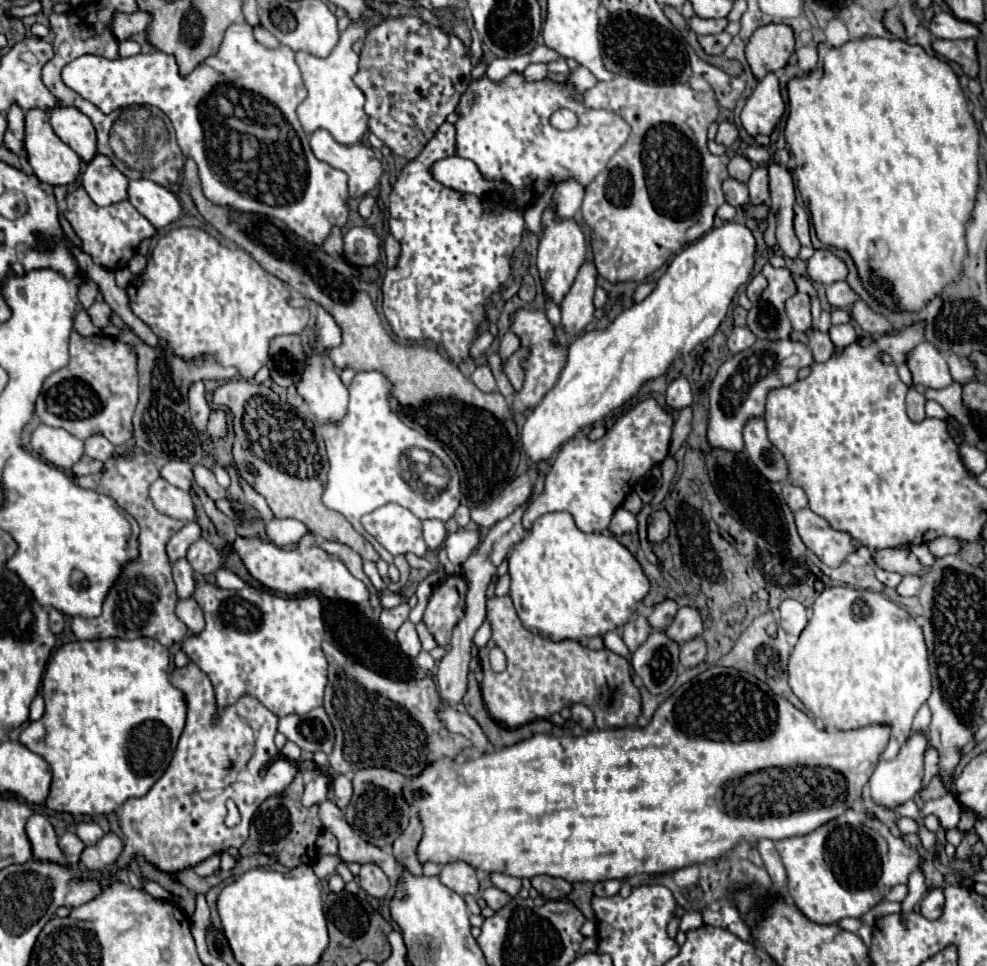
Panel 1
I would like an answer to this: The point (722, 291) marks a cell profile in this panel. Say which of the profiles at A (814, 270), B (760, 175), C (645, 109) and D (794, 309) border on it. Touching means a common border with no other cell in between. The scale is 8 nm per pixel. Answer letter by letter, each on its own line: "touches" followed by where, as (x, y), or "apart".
A: apart
B: apart
C: touches (689, 243)
D: apart

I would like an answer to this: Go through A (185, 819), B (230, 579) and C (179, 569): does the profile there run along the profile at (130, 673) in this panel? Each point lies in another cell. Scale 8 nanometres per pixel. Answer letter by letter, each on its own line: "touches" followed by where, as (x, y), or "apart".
A: touches (160, 777)
B: apart
C: apart

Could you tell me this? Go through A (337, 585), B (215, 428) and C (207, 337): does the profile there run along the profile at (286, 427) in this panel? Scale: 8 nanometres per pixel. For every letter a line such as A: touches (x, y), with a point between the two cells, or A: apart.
A: touches (314, 534)
B: touches (221, 406)
C: touches (245, 379)

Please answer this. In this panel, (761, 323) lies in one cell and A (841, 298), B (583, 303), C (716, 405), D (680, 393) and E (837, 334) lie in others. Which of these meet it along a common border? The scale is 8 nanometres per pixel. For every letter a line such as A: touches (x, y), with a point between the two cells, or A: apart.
A: apart
B: apart
C: touches (773, 339)
D: apart
E: apart

